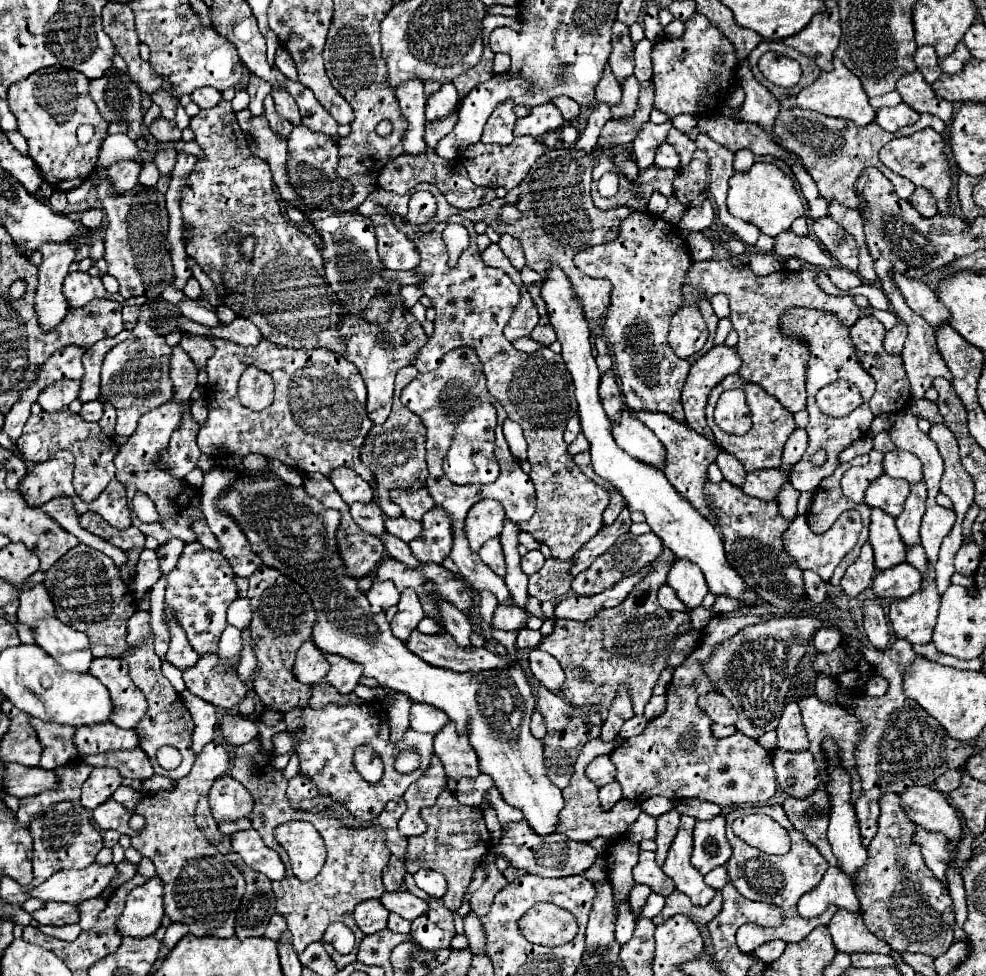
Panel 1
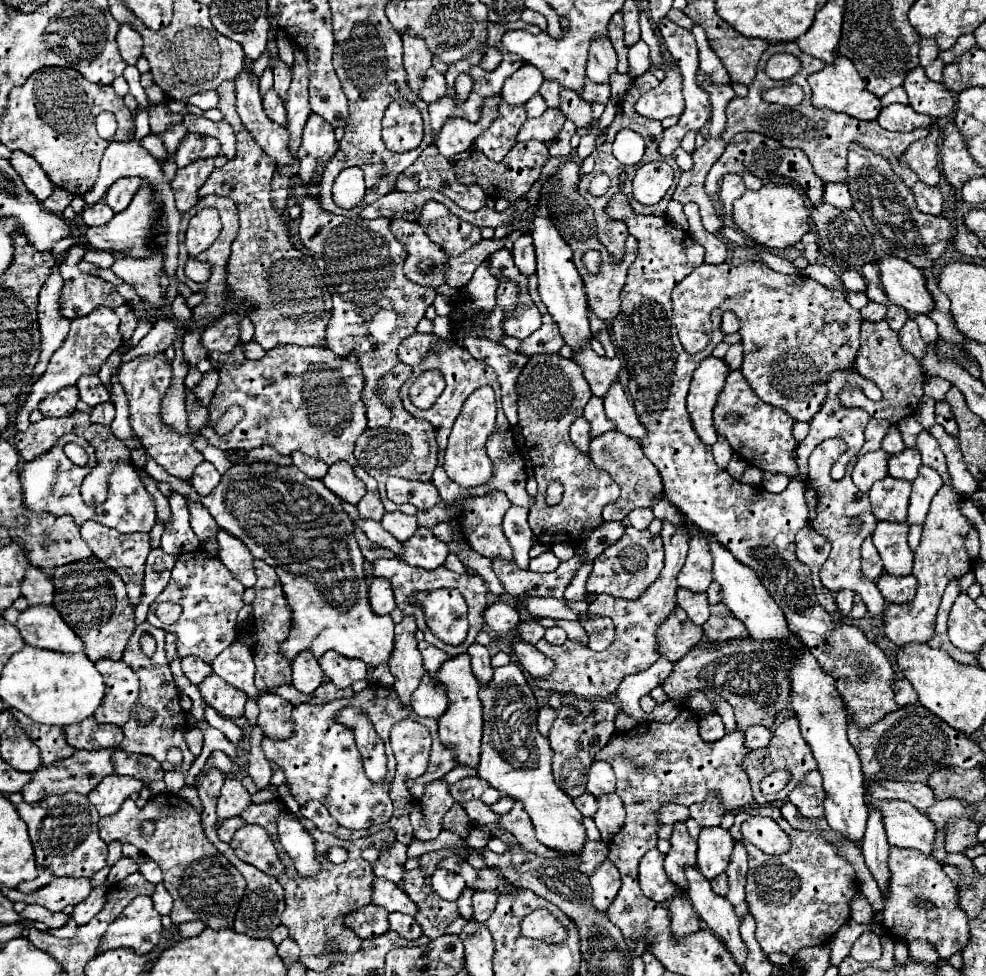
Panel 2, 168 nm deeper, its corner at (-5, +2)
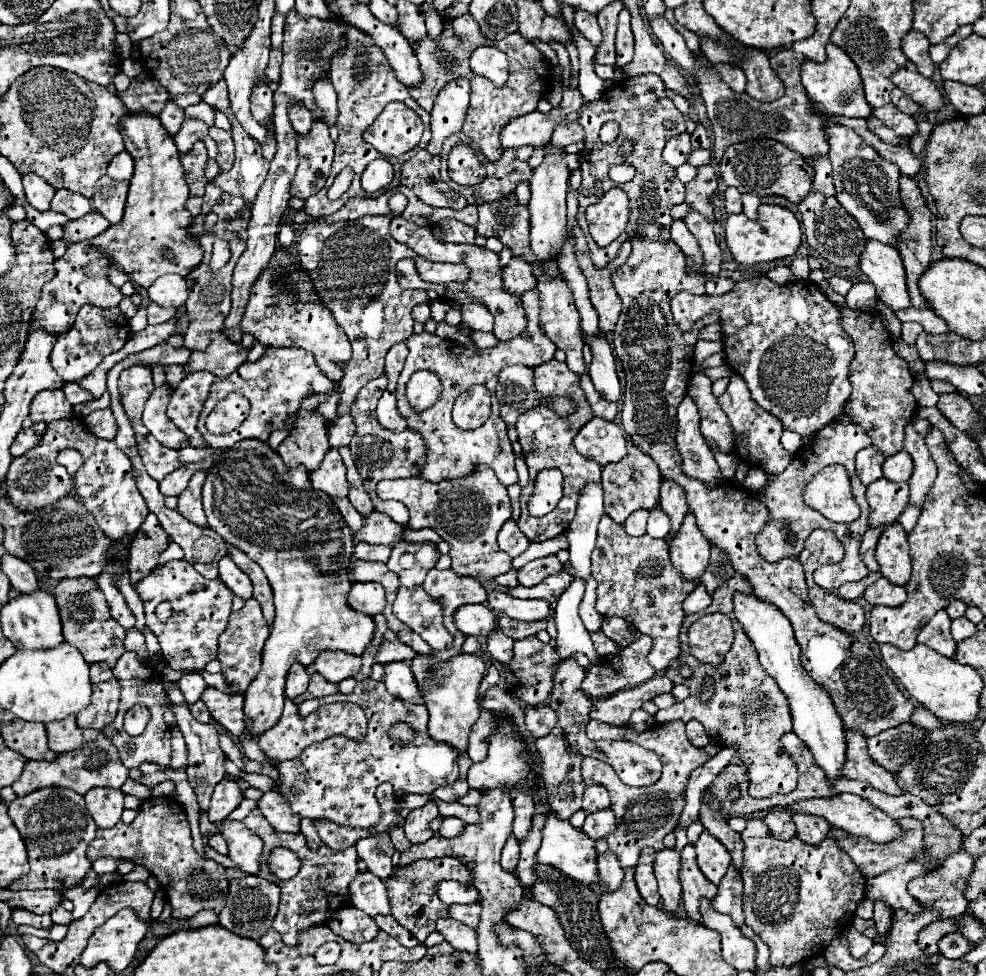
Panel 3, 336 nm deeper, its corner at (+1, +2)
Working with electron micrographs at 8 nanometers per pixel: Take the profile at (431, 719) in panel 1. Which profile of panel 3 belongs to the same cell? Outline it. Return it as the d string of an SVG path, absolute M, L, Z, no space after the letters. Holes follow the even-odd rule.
M388 662L384 666L384 684L386 690L408 702L424 702L420 690L414 682L414 674L404 662Z

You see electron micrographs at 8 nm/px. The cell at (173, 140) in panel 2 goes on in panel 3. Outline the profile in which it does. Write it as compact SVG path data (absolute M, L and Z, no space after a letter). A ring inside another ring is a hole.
M166 102L164 110L162 110L162 114L160 114L158 118L160 118L162 126L168 130L168 134L174 136L174 134L180 130L182 122L186 120L186 114L184 114L184 110L178 108L174 102Z

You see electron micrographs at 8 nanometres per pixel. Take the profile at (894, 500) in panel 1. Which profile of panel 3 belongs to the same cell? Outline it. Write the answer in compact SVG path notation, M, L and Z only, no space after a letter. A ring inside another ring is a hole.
M886 478L876 480L866 490L870 502L870 528L890 526L898 520L898 516L908 506L908 484L906 482L890 482Z

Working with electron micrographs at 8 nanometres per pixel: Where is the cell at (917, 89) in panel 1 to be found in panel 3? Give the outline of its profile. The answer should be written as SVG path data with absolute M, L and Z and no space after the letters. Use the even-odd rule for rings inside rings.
M906 62L900 70L896 70L890 78L896 88L908 94L916 104L920 104L926 112L934 112L942 108L942 92L930 78L924 78L912 62Z

